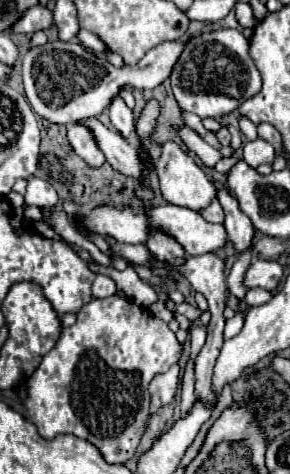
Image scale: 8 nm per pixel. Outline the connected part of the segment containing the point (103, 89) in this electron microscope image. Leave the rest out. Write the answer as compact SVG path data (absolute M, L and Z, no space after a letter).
M54 40L44 46L34 46L22 60L26 98L36 114L56 124L70 124L86 116L98 116L126 86L138 90L160 86L170 76L182 48L184 46L178 42L158 44L158 48L152 48L138 64L116 68L104 56L92 54L82 44Z

